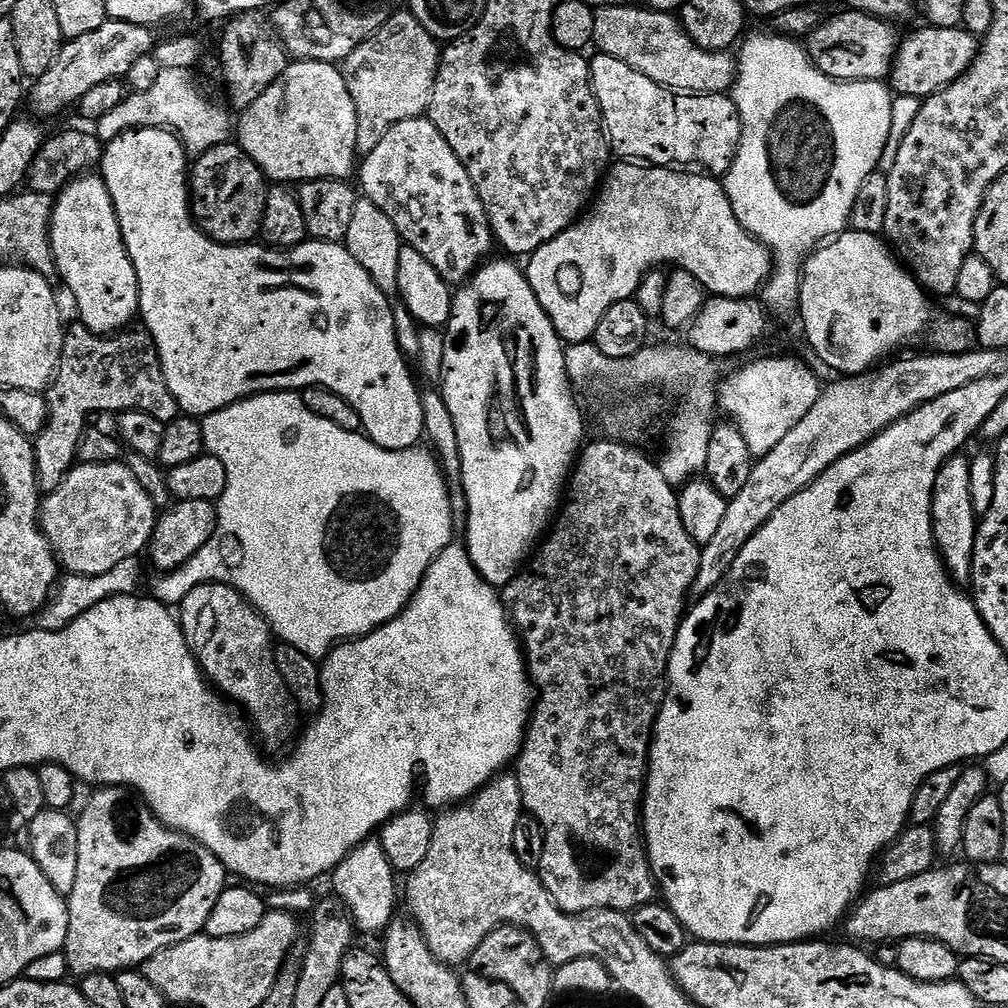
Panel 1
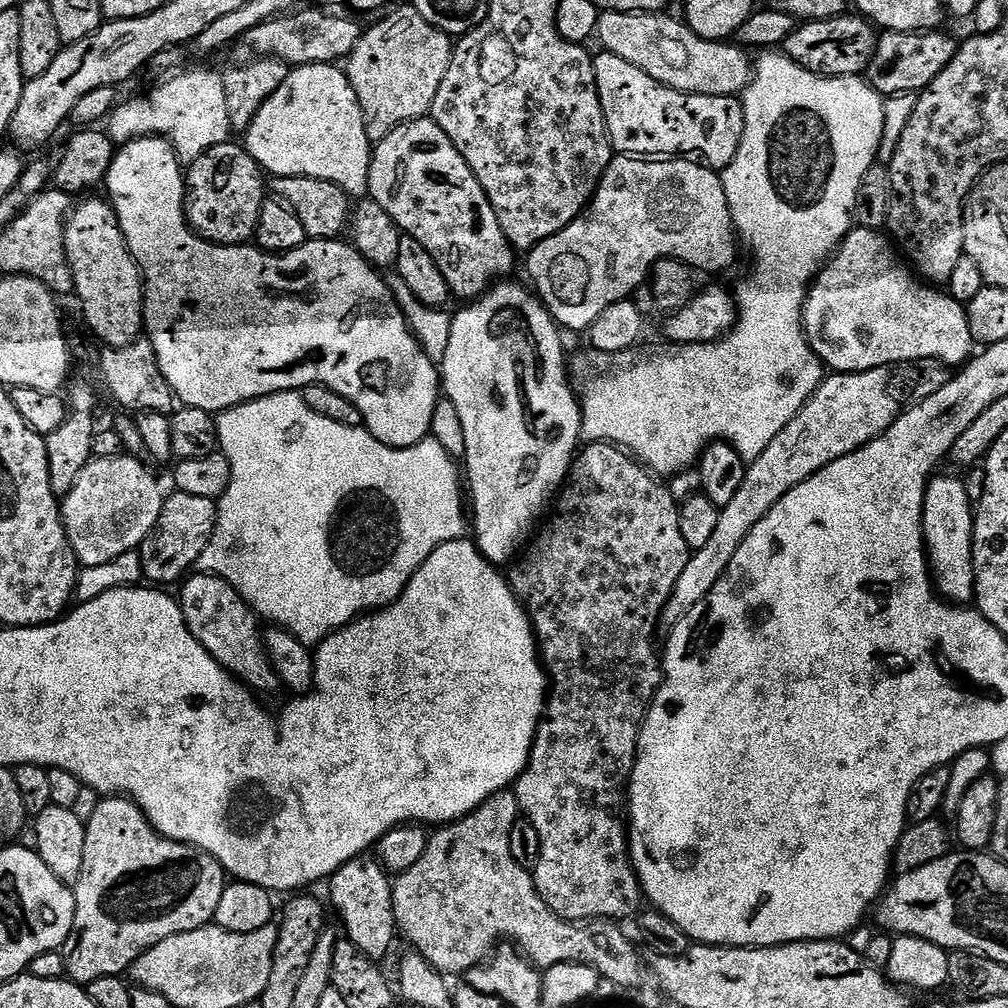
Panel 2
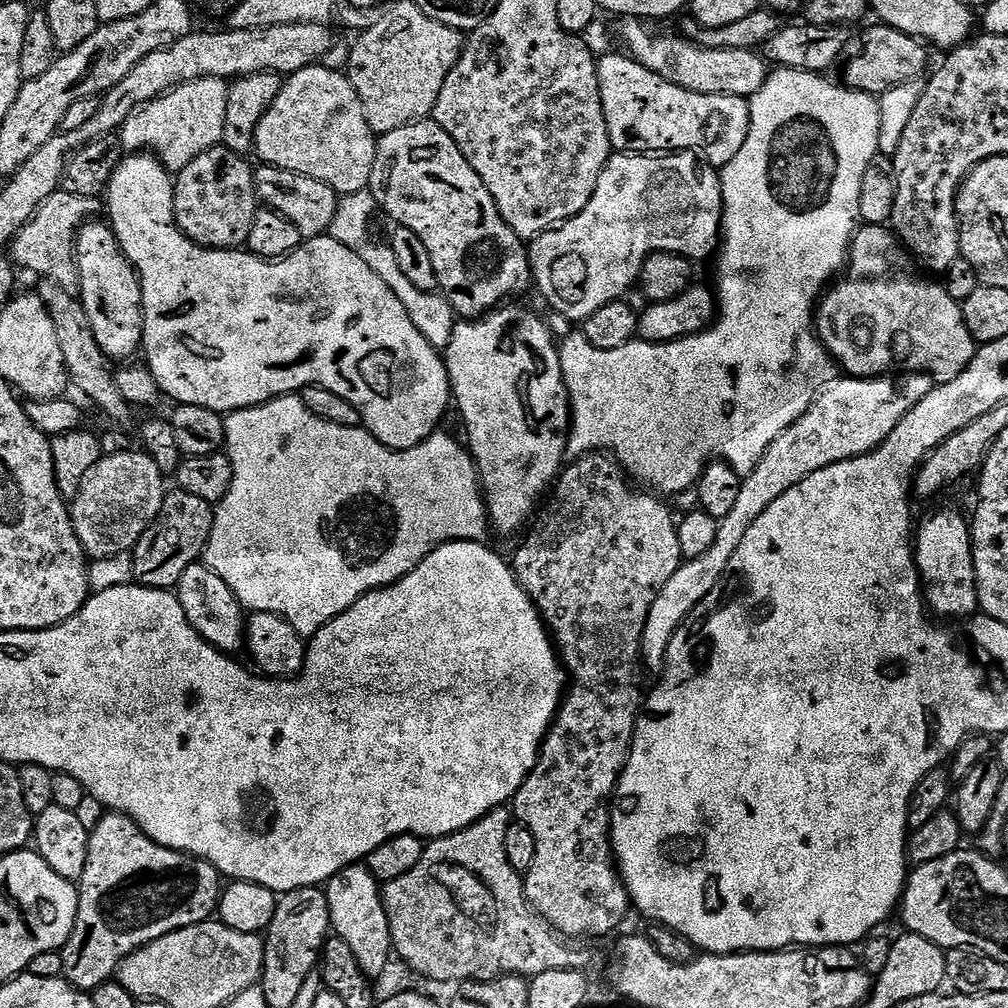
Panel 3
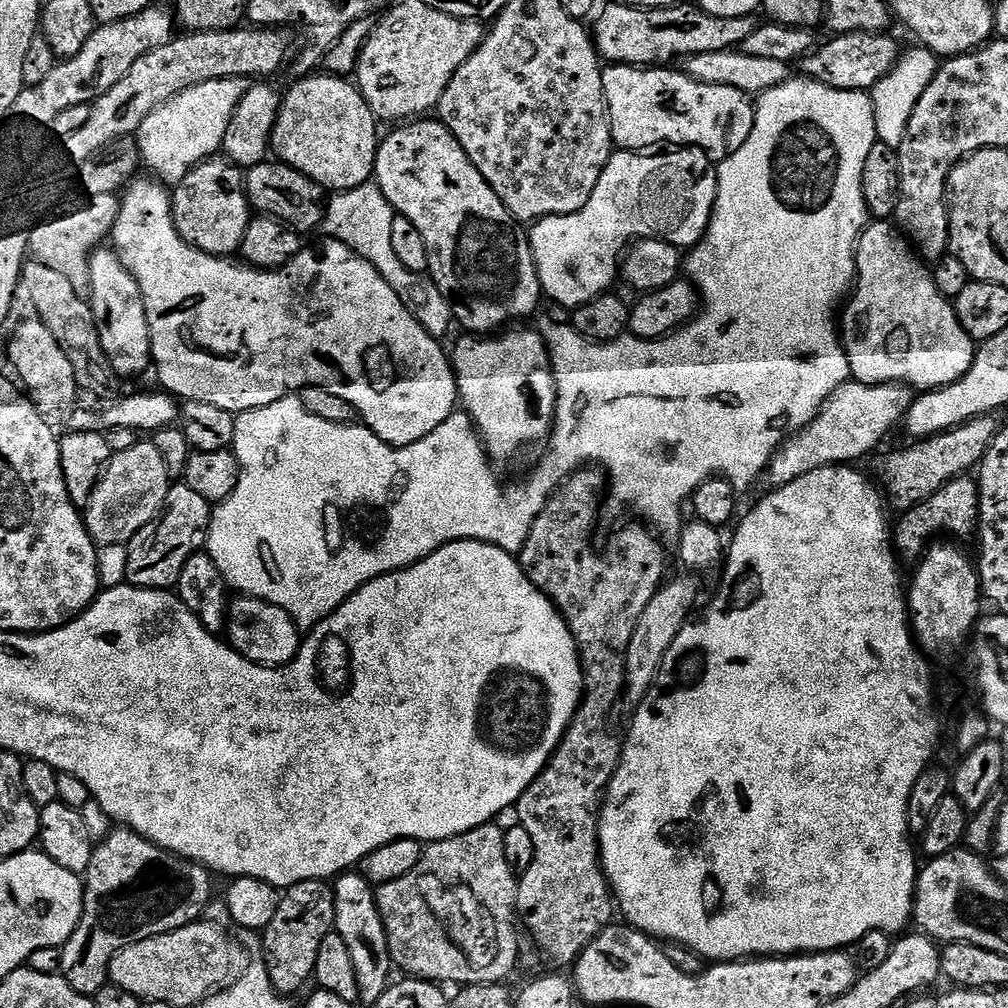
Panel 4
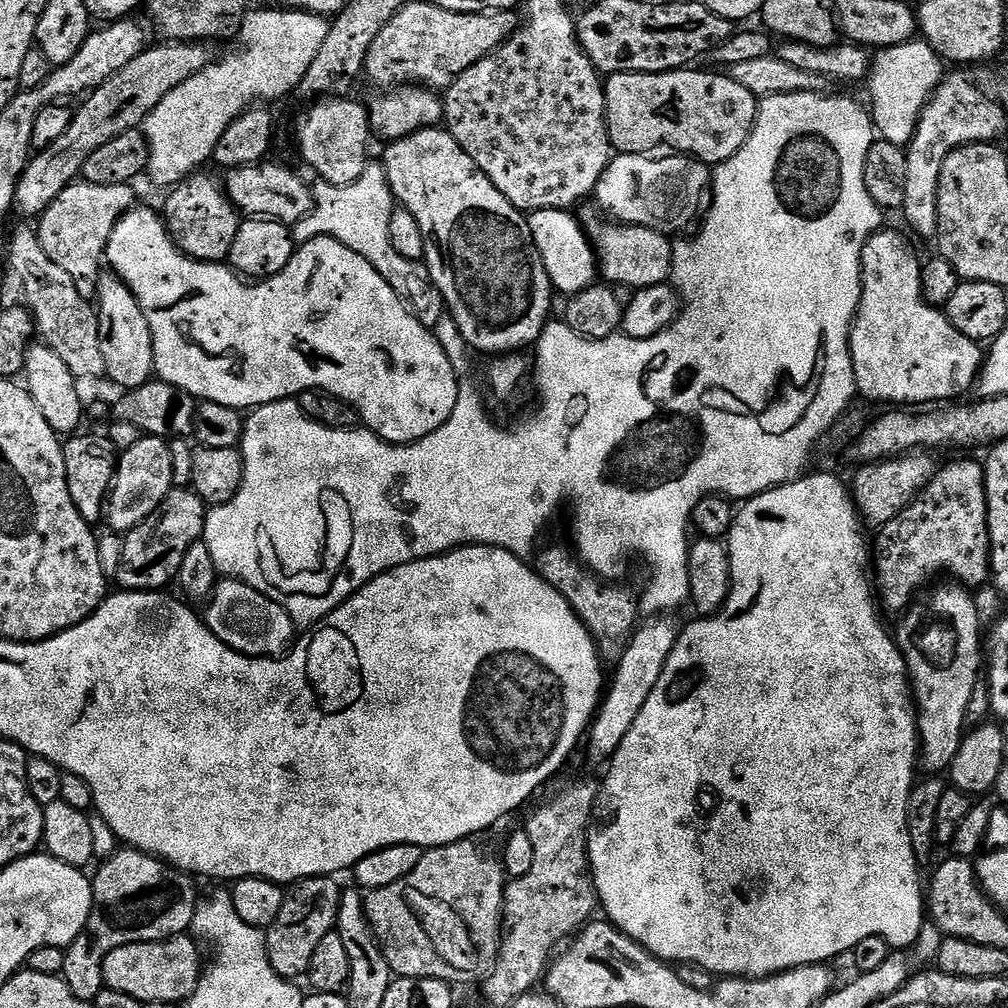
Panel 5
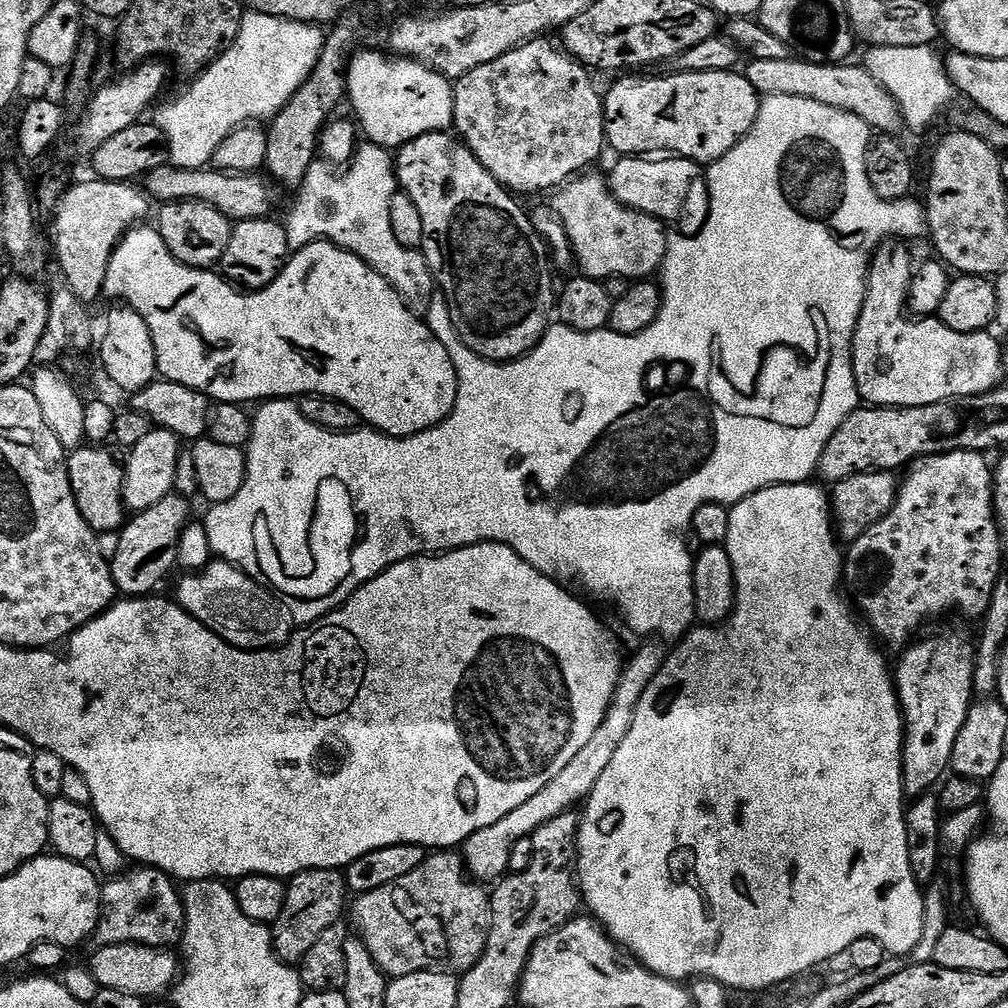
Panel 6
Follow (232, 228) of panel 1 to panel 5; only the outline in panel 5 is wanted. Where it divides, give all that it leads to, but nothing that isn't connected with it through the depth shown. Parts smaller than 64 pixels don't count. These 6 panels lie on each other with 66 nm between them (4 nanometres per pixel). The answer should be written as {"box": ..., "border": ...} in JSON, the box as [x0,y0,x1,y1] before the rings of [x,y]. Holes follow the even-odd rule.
{"box":[162,174,242,264],"border":[[[193,174],[175,185],[167,193],[162,207],[162,219],[177,248],[191,260],[203,260],[205,264],[227,261],[230,246],[234,246],[234,234],[242,223],[241,213],[228,201],[227,191],[212,176]]]}

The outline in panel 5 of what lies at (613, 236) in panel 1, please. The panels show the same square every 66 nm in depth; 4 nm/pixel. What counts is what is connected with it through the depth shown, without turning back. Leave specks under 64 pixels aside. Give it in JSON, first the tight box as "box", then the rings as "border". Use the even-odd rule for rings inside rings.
{"box":[528,154,710,297],"border":[[[648,154],[613,155],[596,184],[594,200],[600,203],[599,211],[609,212],[612,215],[609,217],[621,224],[646,226],[665,234],[690,227],[692,219],[701,215],[700,199],[703,196],[705,199],[710,188],[709,165],[687,154],[660,155],[655,158]],[[551,208],[538,210],[528,216],[530,234],[542,258],[542,266],[546,266],[546,274],[550,278],[553,289],[557,293],[564,292],[565,297],[586,290],[598,280],[596,254],[590,243],[590,237],[582,227],[581,221],[575,220],[572,215],[571,211]]]}

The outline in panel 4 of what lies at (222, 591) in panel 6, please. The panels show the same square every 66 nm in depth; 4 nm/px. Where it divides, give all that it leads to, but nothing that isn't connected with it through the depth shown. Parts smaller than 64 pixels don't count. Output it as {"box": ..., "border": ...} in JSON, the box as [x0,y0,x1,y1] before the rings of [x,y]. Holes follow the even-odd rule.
{"box":[226,595,301,668],"border":[[[237,595],[231,601],[226,613],[226,640],[233,650],[241,652],[248,660],[265,664],[268,668],[278,668],[296,657],[301,639],[301,629],[296,627],[286,610],[253,596]]]}

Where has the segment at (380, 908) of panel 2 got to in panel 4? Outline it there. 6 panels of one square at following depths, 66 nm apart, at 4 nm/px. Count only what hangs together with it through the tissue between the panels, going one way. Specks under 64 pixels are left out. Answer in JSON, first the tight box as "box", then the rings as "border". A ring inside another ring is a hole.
{"box":[332,870,394,1006],"border":[[[349,870],[335,877],[332,893],[336,915],[334,930],[340,935],[342,942],[346,942],[346,950],[350,950],[350,962],[354,962],[354,974],[358,977],[359,1003],[374,1006],[380,1001],[384,991],[390,987],[392,972],[394,973],[392,955],[386,938],[386,926],[382,926],[374,886],[365,876],[361,876],[359,871]]]}

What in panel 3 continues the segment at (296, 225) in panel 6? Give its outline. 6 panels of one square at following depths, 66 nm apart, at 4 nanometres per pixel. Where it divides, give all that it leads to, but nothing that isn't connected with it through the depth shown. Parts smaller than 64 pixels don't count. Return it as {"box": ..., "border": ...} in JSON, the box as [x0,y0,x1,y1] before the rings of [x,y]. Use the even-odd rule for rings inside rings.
{"box":[327,191,458,350],"border":[[[371,191],[350,193],[341,199],[338,214],[334,214],[334,222],[327,235],[342,242],[342,246],[354,250],[354,254],[358,254],[358,258],[362,258],[362,262],[366,262],[366,266],[370,266],[370,270],[374,270],[374,274],[378,274],[378,278],[382,278],[382,282],[386,282],[386,286],[390,286],[390,290],[394,290],[398,302],[402,302],[402,306],[406,306],[406,314],[410,314],[410,322],[414,322],[414,326],[418,326],[418,334],[422,334],[422,338],[426,338],[426,342],[430,342],[438,350],[447,349],[458,323],[455,310],[448,305],[448,301],[439,291],[418,290],[418,286],[414,286],[414,282],[410,282],[410,278],[406,278],[405,272],[398,266],[398,258],[394,258],[394,250],[385,245],[383,248],[376,241],[376,236],[372,233],[372,219],[375,216],[378,216],[378,209]]]}

